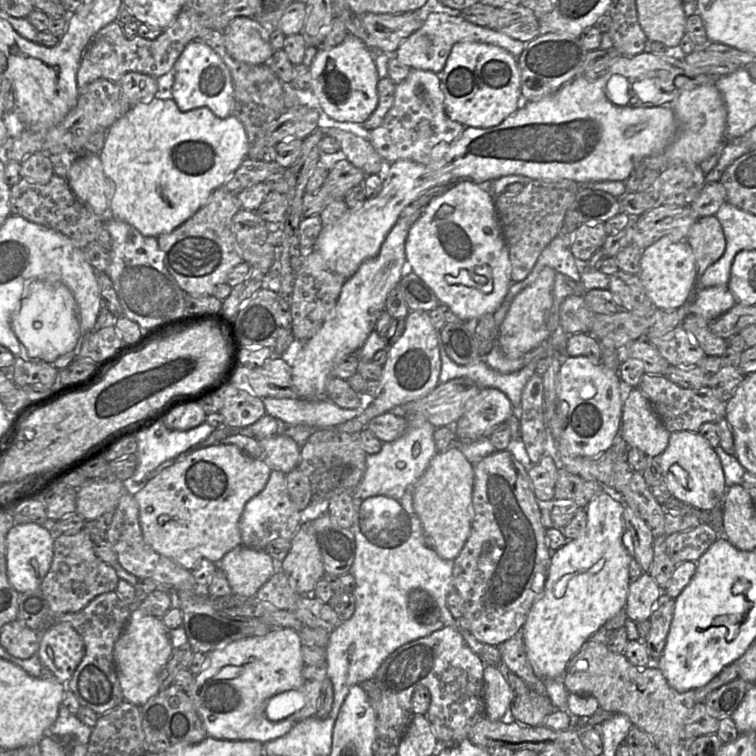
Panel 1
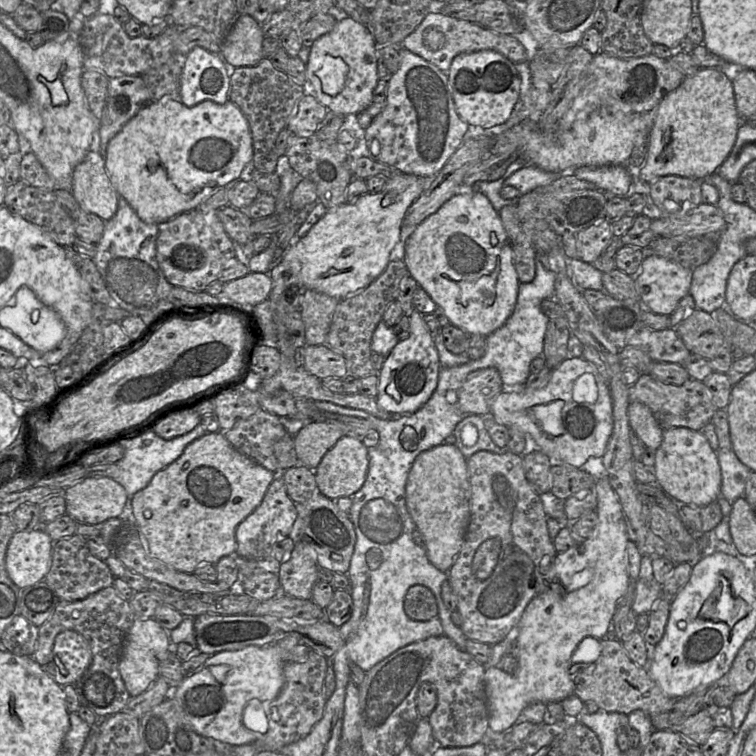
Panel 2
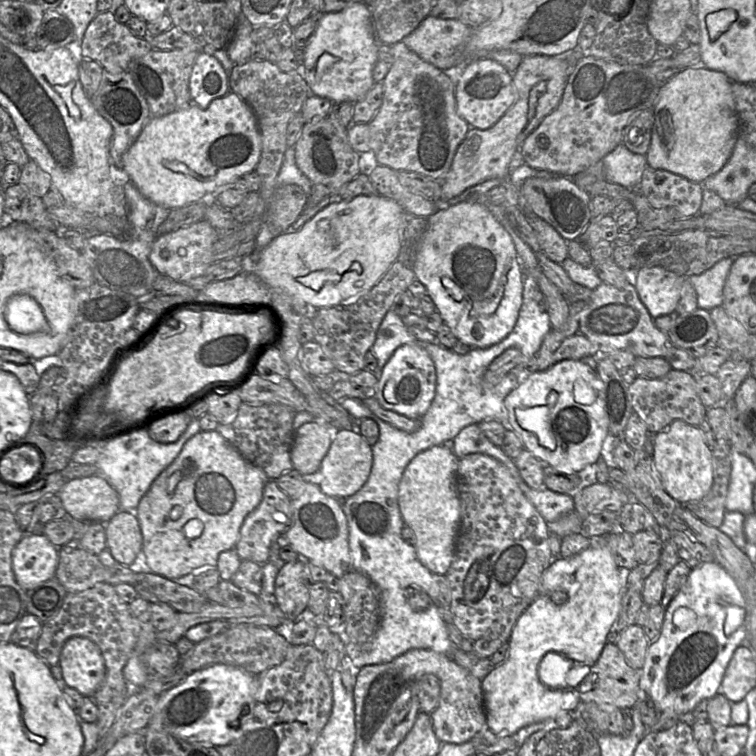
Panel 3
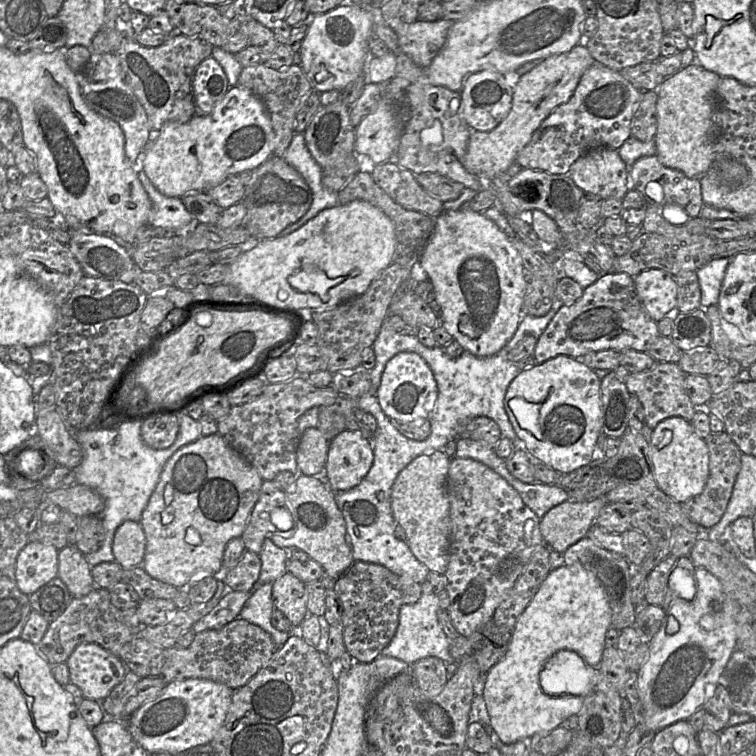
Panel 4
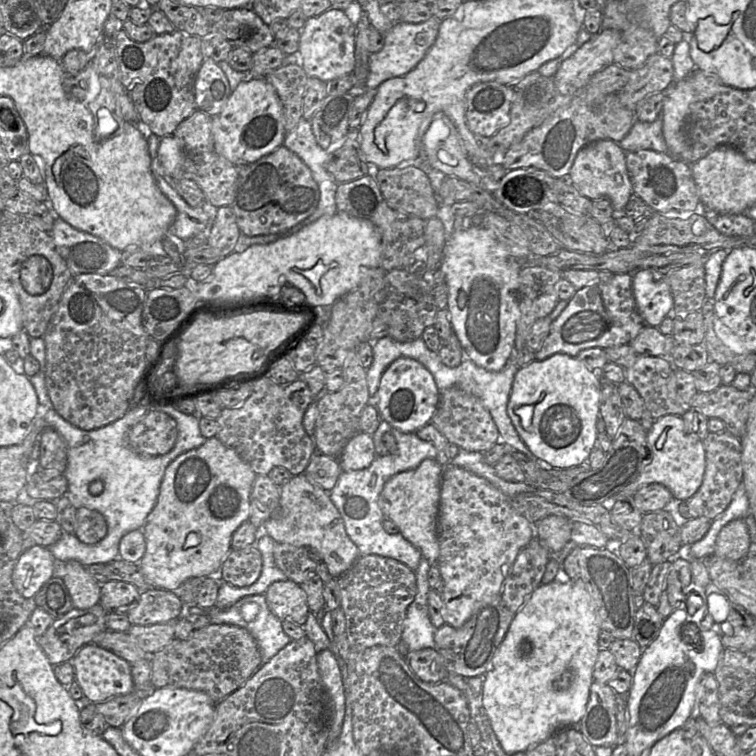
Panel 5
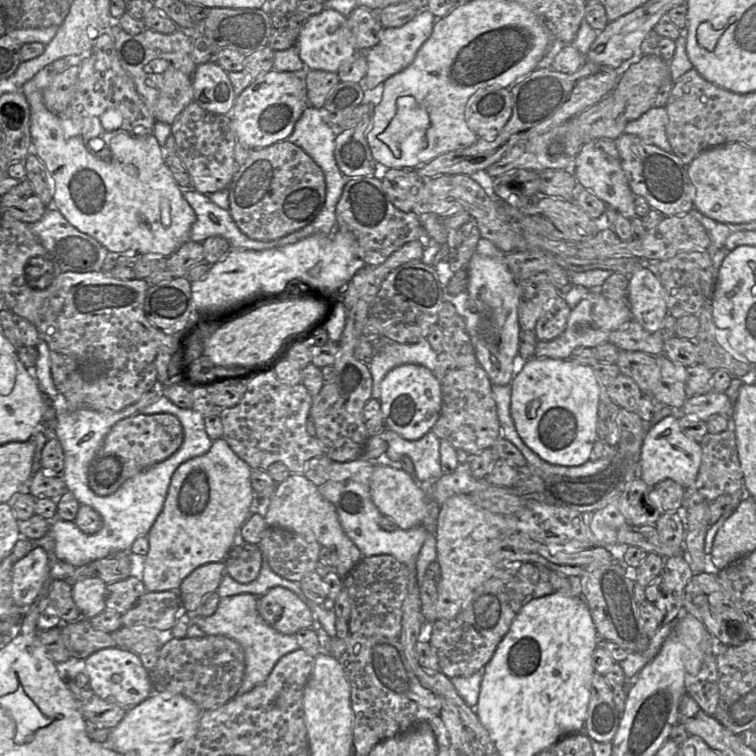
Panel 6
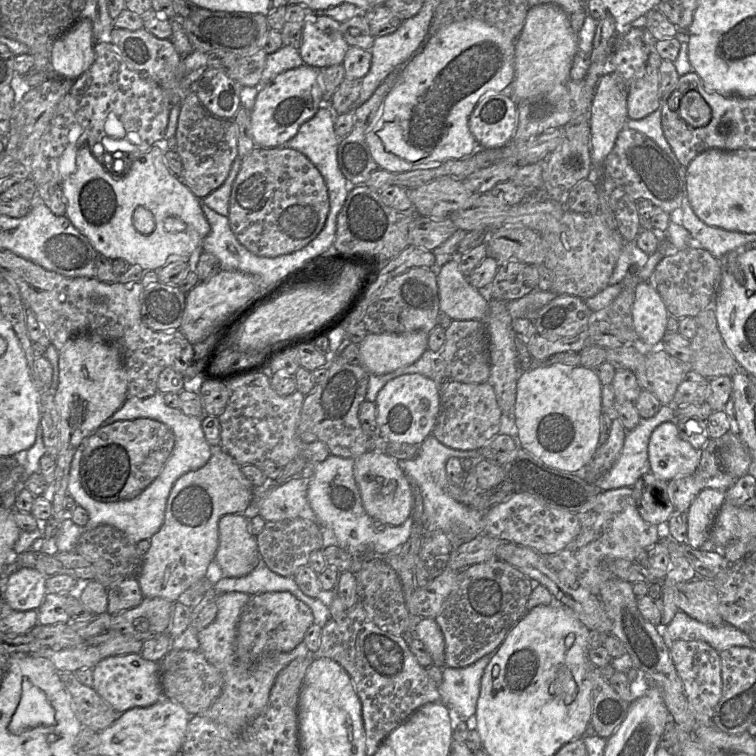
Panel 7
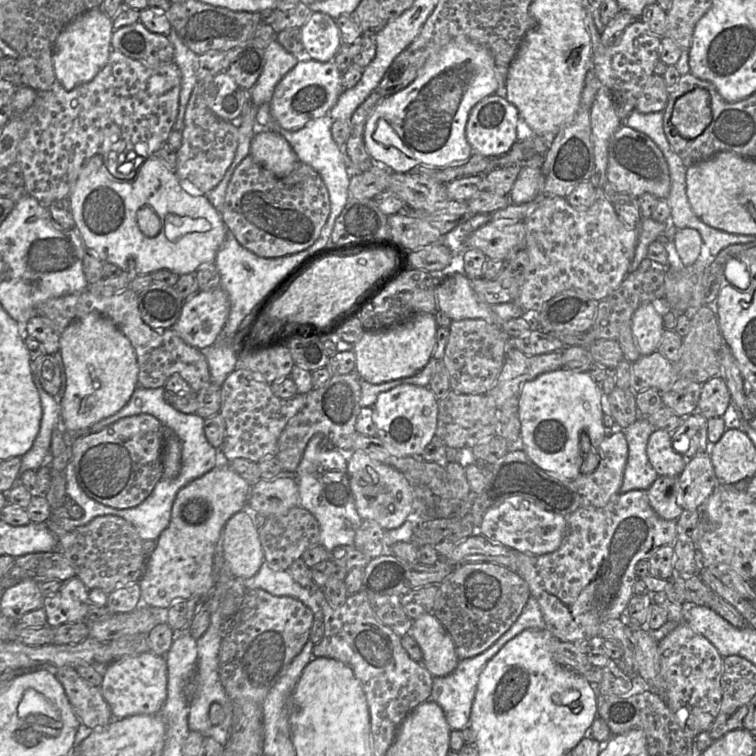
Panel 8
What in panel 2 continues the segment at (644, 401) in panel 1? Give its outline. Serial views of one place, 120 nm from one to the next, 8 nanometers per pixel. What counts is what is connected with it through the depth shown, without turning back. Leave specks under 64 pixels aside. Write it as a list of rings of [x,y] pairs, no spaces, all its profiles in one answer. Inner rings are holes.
[[[631,401],[628,405],[628,420],[631,431],[646,447],[656,451],[662,442],[664,429],[651,410],[641,402]]]

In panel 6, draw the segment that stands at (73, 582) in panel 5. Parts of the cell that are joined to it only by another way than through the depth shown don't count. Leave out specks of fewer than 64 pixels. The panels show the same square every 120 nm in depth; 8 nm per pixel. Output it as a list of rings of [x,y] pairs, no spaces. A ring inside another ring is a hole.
[[[97,576],[78,580],[72,585],[72,596],[82,618],[91,619],[106,609],[105,587],[106,583]]]

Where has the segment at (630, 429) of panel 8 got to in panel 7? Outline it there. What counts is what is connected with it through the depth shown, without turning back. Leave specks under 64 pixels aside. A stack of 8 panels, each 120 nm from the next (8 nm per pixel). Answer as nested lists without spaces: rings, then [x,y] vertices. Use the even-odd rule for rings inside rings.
[[[662,405],[653,417],[641,418],[634,429],[626,432],[618,459],[607,472],[594,480],[600,490],[632,487],[641,476],[650,472],[648,460],[650,436],[657,426],[672,421],[674,410],[673,405]]]

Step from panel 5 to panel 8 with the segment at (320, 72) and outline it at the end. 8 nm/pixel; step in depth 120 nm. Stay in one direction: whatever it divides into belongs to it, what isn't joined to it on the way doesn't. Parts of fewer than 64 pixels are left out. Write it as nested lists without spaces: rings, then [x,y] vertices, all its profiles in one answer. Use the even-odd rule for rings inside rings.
[[[315,12],[300,28],[306,58],[326,63],[334,60],[340,46],[340,30],[326,13]]]

